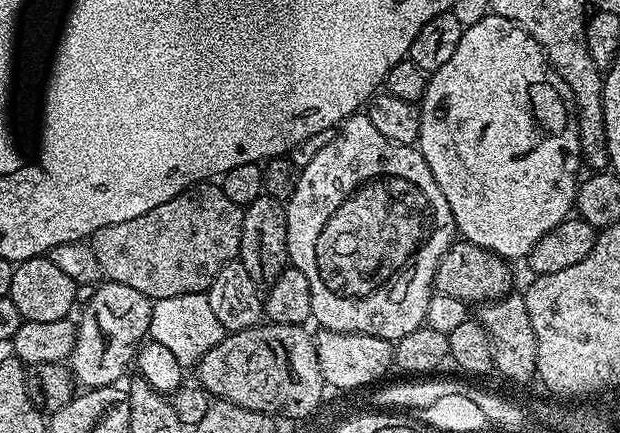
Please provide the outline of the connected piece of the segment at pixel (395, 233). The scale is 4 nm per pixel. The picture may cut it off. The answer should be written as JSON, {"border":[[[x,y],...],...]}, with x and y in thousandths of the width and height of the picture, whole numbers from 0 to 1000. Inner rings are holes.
{"border":[[[573,261],[548,284],[535,321],[519,344],[513,344],[506,372],[494,381],[477,406],[477,434],[461,464],[465,517],[461,520],[461,557],[469,614],[494,630],[494,649],[500,649],[503,679],[503,737],[516,744],[515,753],[526,764],[545,769],[584,769],[637,788],[655,778],[655,769],[668,769],[668,760],[685,753],[687,714],[700,679],[703,624],[710,619],[713,594],[737,559],[739,536],[732,492],[726,492],[726,473],[719,455],[713,455],[713,436],[700,418],[700,400],[694,400],[694,381],[681,363],[669,337],[629,326],[629,316],[616,316],[608,293],[597,282],[592,263]],[[590,409],[603,409],[613,423],[626,413],[629,436],[642,432],[642,446],[616,446],[610,450],[610,469],[594,492],[581,497],[581,566],[574,566],[574,598],[565,603],[565,617],[539,621],[535,630],[510,607],[506,561],[532,483],[539,483],[548,460]]]}

